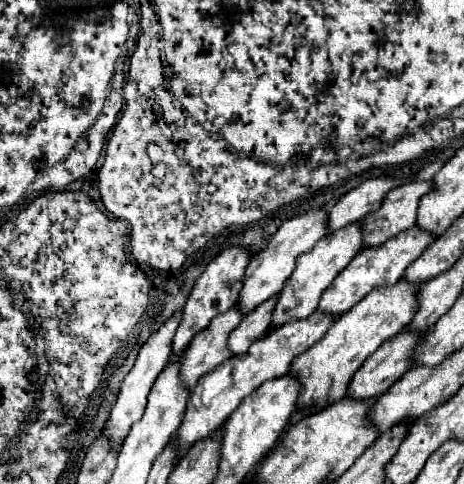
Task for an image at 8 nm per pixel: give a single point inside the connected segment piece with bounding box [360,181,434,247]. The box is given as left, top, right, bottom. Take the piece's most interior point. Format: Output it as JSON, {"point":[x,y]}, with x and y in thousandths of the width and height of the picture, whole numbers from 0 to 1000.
{"point":[860,436]}

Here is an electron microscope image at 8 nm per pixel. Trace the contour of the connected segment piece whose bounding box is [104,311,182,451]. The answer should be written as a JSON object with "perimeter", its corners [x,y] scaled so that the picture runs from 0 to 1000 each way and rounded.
{"perimeter":[[[379,643],[341,684],[332,684],[319,705],[306,713],[297,738],[293,738],[293,750],[284,758],[284,767],[276,771],[276,779],[267,783],[263,791],[263,804],[259,804],[259,816],[254,816],[254,829],[224,878],[224,895],[237,903],[237,911],[246,915],[246,928],[254,932],[263,924],[263,911],[267,903],[276,899],[276,886],[284,882],[289,870],[297,870],[315,845],[315,820],[323,812],[323,800],[328,791],[336,787],[336,779],[345,775],[345,767],[358,758],[362,742],[366,742],[366,725],[371,725],[371,700],[375,700],[375,688],[384,680],[384,663],[392,659],[392,643]]]}

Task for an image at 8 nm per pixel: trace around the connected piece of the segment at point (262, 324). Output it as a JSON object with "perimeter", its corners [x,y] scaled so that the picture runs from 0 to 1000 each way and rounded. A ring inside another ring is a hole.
{"perimeter":[[[599,610],[582,614],[582,622],[569,622],[565,630],[556,630],[543,647],[534,647],[526,655],[526,663],[496,688],[496,705],[491,705],[496,725],[504,725],[509,733],[517,733],[547,705],[556,705],[560,696],[569,696],[582,684],[586,643],[595,634],[595,622],[599,622]]]}

